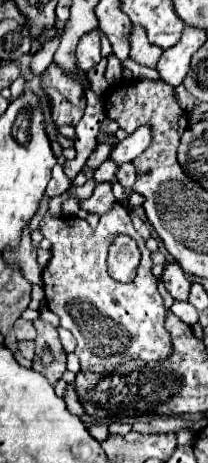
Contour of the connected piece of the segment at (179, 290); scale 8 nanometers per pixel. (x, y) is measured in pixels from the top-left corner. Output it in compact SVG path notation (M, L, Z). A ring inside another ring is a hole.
M166 263L164 275L162 275L162 283L164 283L166 291L168 291L176 301L188 301L190 281L186 279L186 273L180 269L180 265L176 265L176 263Z

